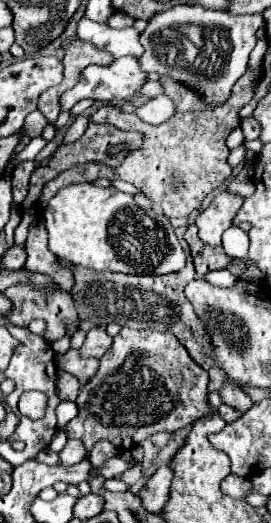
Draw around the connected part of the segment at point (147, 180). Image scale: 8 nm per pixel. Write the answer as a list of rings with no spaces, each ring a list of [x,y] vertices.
[[[247,71],[243,75],[235,89],[231,89],[231,97],[227,99],[227,105],[215,105],[215,109],[207,109],[199,97],[195,97],[193,89],[187,89],[187,85],[179,85],[179,81],[171,81],[167,77],[161,77],[161,83],[165,85],[165,93],[175,101],[177,113],[161,123],[161,125],[149,125],[141,121],[137,115],[121,113],[117,107],[107,107],[103,113],[93,113],[93,123],[111,123],[123,131],[139,131],[143,133],[143,149],[131,151],[127,159],[117,167],[105,167],[105,165],[75,165],[67,171],[63,171],[59,177],[49,181],[43,187],[43,193],[37,201],[37,213],[41,215],[47,201],[63,187],[71,183],[85,183],[95,179],[121,179],[133,183],[137,189],[141,189],[151,201],[161,203],[167,217],[189,217],[193,211],[197,211],[203,203],[203,199],[217,189],[229,175],[231,167],[227,165],[229,149],[225,145],[227,135],[233,131],[233,127],[239,123],[239,109],[251,101],[253,97],[253,71]]]

